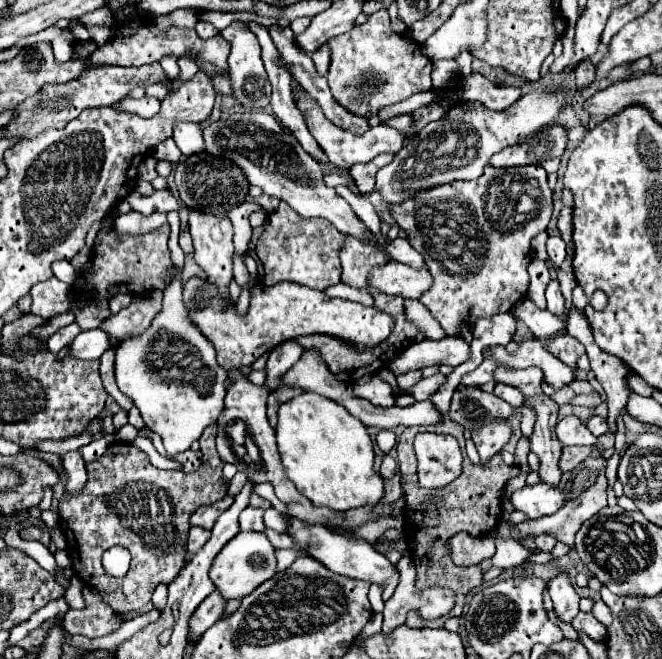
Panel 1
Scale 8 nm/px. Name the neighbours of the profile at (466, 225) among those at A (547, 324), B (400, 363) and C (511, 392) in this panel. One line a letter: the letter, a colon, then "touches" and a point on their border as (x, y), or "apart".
A: touches (517, 302)
B: touches (452, 335)
C: apart

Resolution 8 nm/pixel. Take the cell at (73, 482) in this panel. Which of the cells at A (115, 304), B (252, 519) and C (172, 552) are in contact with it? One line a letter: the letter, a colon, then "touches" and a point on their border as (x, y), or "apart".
A: apart
B: apart
C: touches (84, 485)

